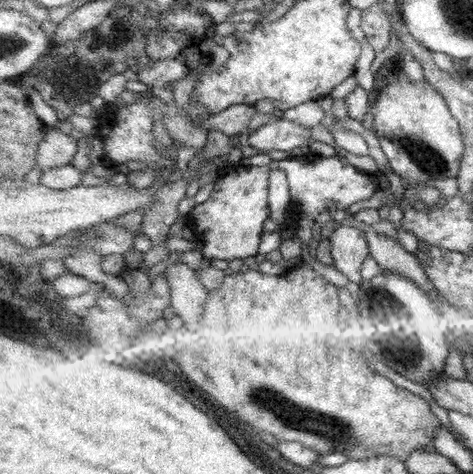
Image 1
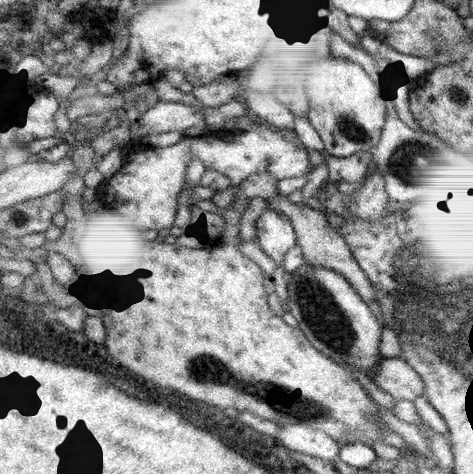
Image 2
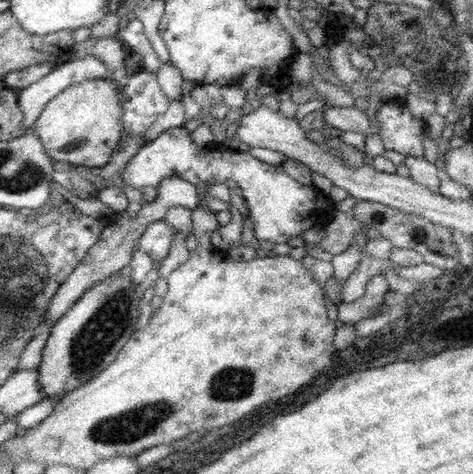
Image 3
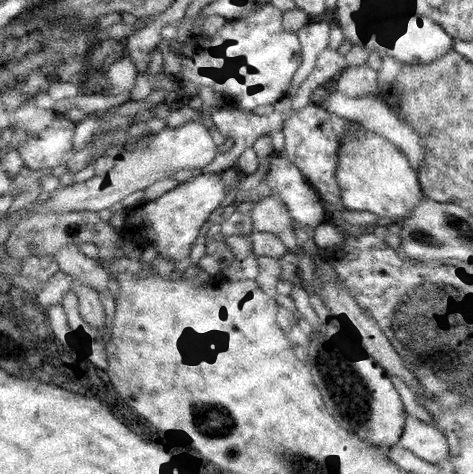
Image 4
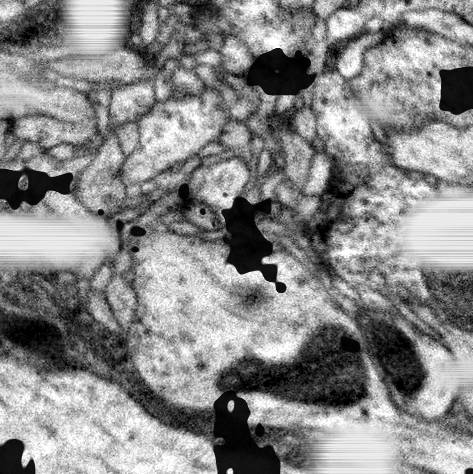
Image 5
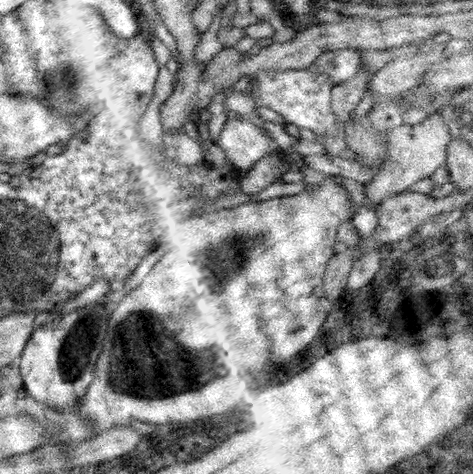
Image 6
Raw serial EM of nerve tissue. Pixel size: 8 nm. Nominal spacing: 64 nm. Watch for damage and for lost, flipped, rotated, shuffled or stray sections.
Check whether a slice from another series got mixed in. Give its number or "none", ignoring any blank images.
none

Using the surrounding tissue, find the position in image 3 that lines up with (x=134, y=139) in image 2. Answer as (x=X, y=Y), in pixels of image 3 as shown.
(x=295, y=152)

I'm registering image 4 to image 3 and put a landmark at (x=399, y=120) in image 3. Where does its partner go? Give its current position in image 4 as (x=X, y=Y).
(x=56, y=134)

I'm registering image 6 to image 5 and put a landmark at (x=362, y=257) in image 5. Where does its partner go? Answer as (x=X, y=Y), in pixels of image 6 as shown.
(x=113, y=237)

